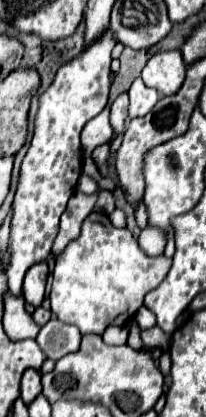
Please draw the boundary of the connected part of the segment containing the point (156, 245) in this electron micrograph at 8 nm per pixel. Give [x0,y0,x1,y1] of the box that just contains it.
[138,226,164,256]

